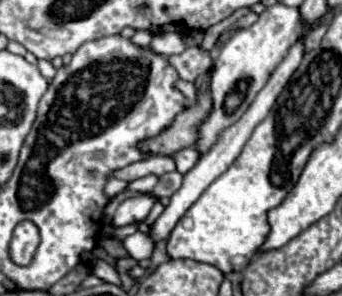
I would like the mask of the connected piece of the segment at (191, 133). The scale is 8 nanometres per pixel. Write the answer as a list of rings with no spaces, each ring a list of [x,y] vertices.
[[[207,83],[197,85],[197,101],[195,105],[189,105],[189,109],[183,109],[167,127],[167,131],[161,131],[155,139],[145,139],[139,149],[147,151],[149,155],[173,155],[179,149],[191,147],[197,139],[197,127],[205,119],[205,115],[211,109],[211,93]]]

